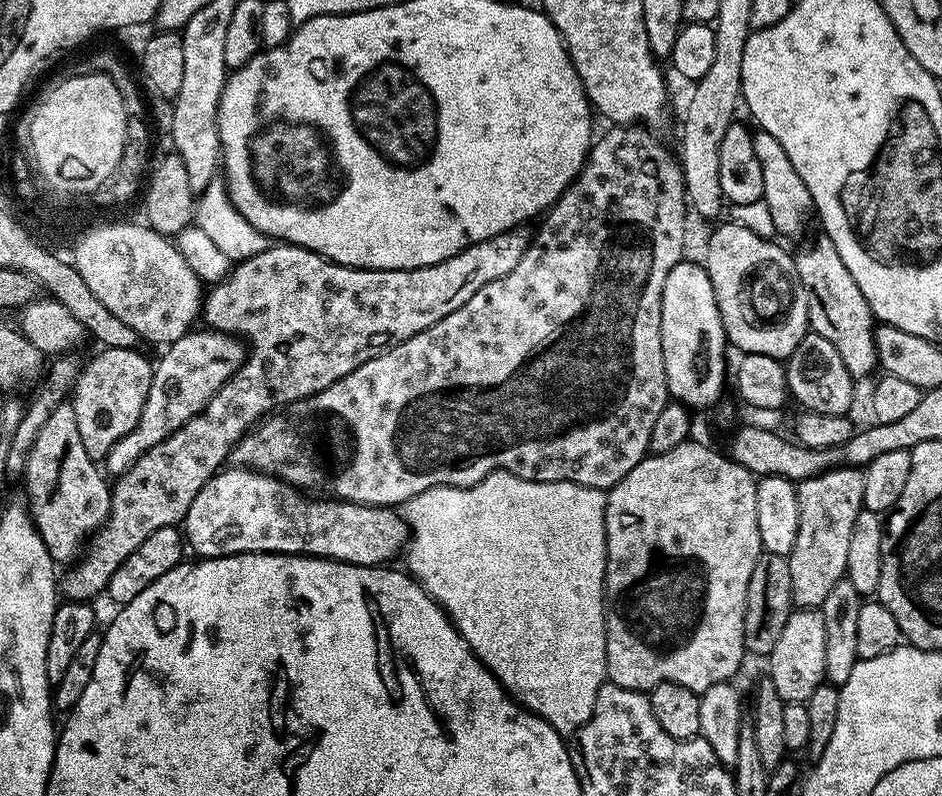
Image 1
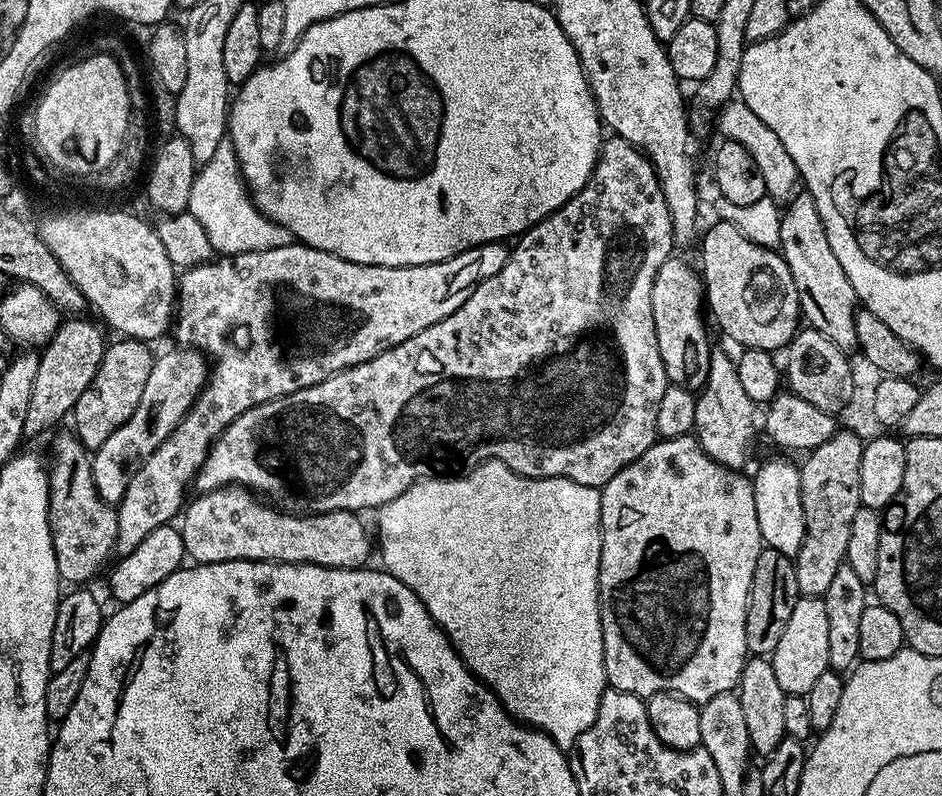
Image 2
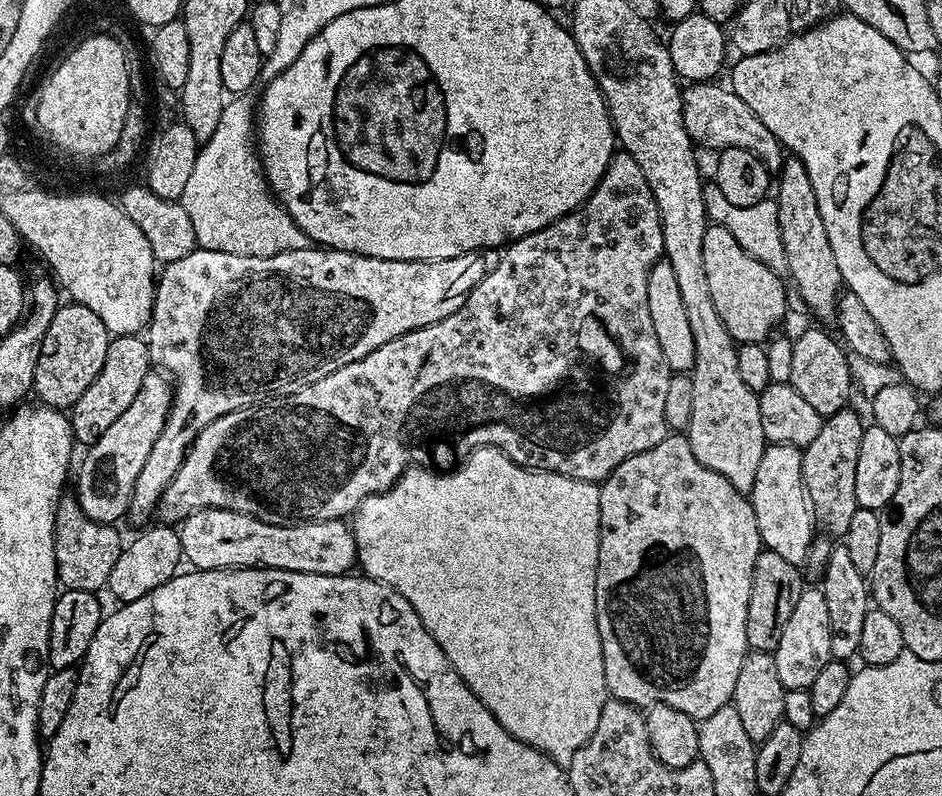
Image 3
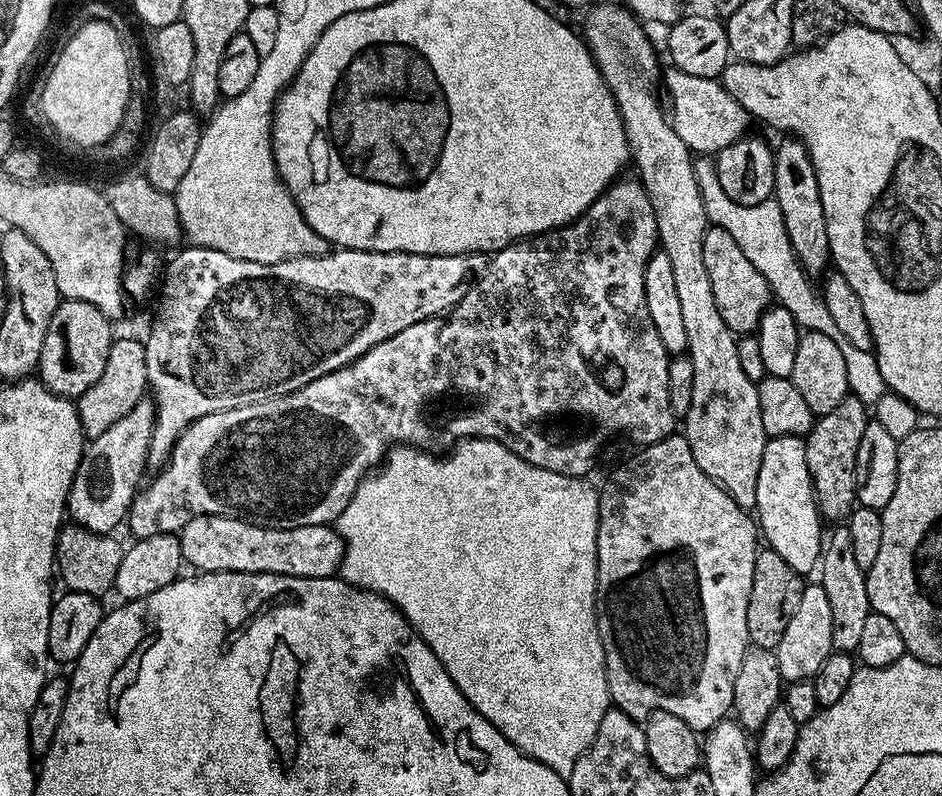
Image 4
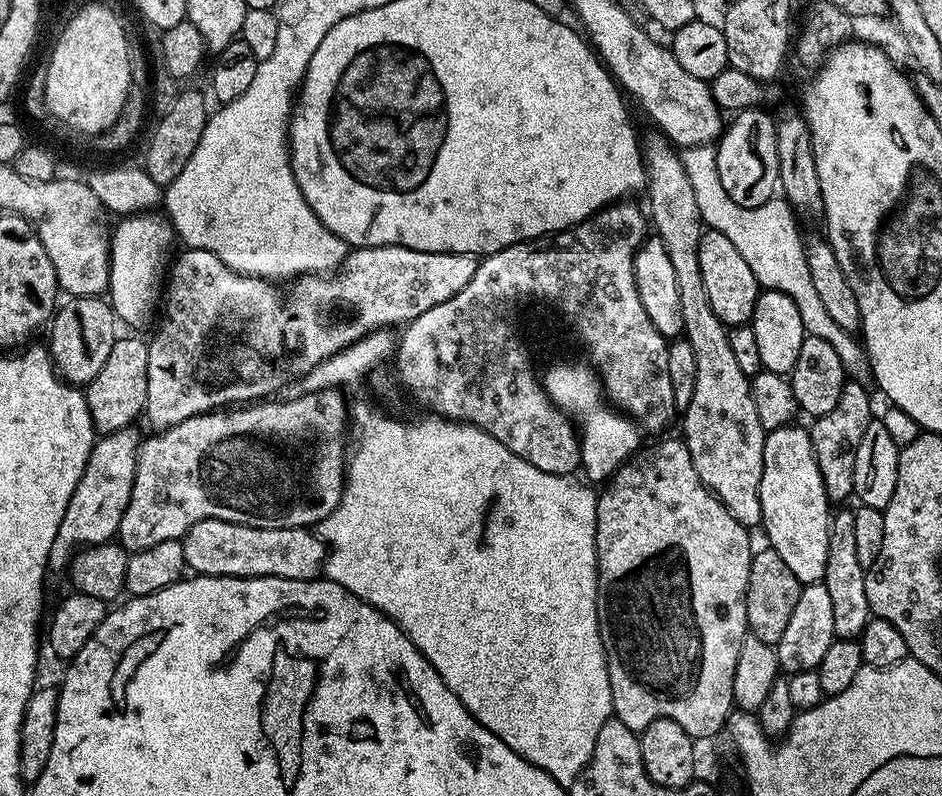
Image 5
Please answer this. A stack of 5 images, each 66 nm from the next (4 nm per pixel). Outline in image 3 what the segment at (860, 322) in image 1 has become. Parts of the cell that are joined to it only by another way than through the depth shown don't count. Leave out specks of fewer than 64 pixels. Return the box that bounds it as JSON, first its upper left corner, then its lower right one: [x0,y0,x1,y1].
[774,155,844,321]

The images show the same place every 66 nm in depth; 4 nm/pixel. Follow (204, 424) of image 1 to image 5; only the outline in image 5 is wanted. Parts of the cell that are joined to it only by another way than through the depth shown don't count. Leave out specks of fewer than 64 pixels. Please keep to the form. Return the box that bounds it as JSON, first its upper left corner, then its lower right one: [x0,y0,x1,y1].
[146,246,478,430]

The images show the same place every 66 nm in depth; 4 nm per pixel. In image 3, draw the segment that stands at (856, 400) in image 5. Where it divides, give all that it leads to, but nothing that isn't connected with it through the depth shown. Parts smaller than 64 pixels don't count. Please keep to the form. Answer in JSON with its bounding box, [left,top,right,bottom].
[802,407,866,538]

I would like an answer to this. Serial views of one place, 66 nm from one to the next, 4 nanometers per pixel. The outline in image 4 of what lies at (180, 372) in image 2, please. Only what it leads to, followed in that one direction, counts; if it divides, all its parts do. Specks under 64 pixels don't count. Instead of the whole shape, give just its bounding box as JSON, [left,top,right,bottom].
[66,398,156,534]

